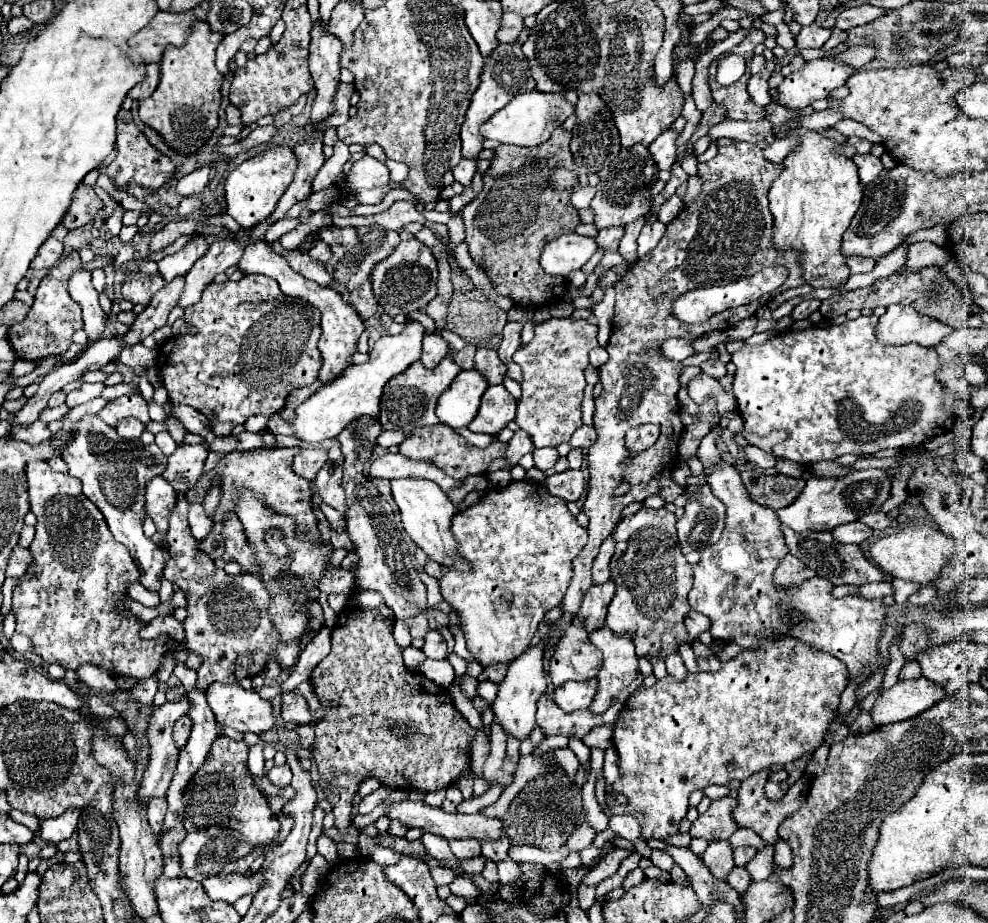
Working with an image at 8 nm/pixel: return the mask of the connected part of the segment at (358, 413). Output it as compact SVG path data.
M409 320L397 336L379 338L373 350L369 352L371 356L369 362L359 364L359 366L349 366L337 380L323 384L319 392L315 392L309 400L305 400L295 410L297 418L291 422L295 428L295 436L303 442L319 444L327 438L337 438L347 424L359 420L361 416L377 418L383 386L393 376L399 376L403 368L407 368L407 364L413 364L419 360L423 336L425 336L425 328L417 320Z

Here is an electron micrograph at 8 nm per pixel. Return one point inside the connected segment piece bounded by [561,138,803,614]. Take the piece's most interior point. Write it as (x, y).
(718, 239)

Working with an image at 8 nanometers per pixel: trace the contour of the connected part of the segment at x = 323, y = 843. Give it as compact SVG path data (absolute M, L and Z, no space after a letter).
M320 835L317 839L317 852L329 863L338 856L336 843L327 835Z

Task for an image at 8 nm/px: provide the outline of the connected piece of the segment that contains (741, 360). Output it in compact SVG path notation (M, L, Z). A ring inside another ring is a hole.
M859 316L857 320L845 320L843 324L831 326L831 328L789 330L789 332L783 332L783 334L763 342L761 346L743 346L739 352L735 352L733 364L737 366L737 372L735 372L735 380L733 380L733 394L739 400L739 414L745 420L747 430L757 436L767 436L773 430L785 430L787 440L773 446L773 454L779 458L793 460L801 466L807 466L807 464L813 464L819 460L835 460L843 454L863 456L863 454L875 454L875 452L887 450L887 448L915 448L915 446L921 446L927 438L949 432L953 426L953 412L947 408L947 404L961 404L963 400L959 400L951 390L947 390L947 386L937 378L937 372L941 368L941 356L937 354L937 350L919 346L919 344L903 344L903 346L883 344L877 340L875 328L877 328L877 316Z

